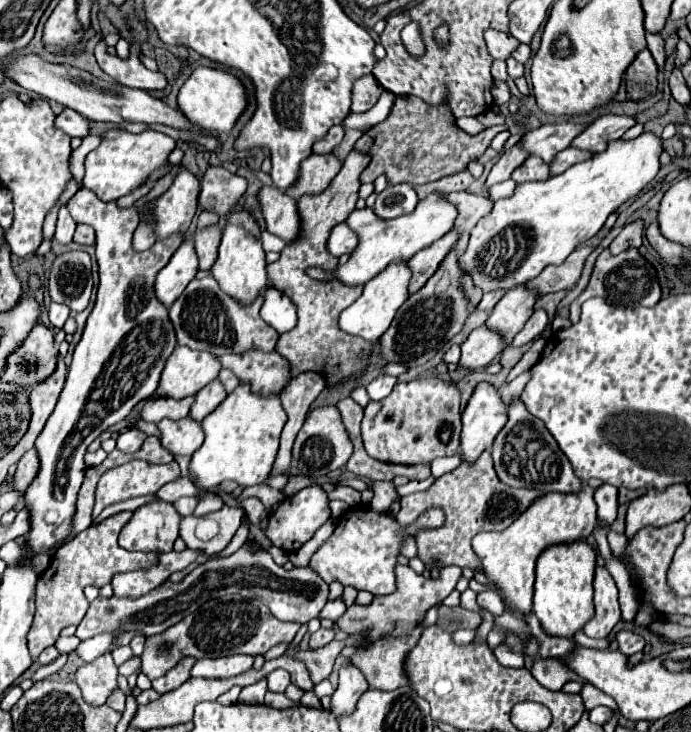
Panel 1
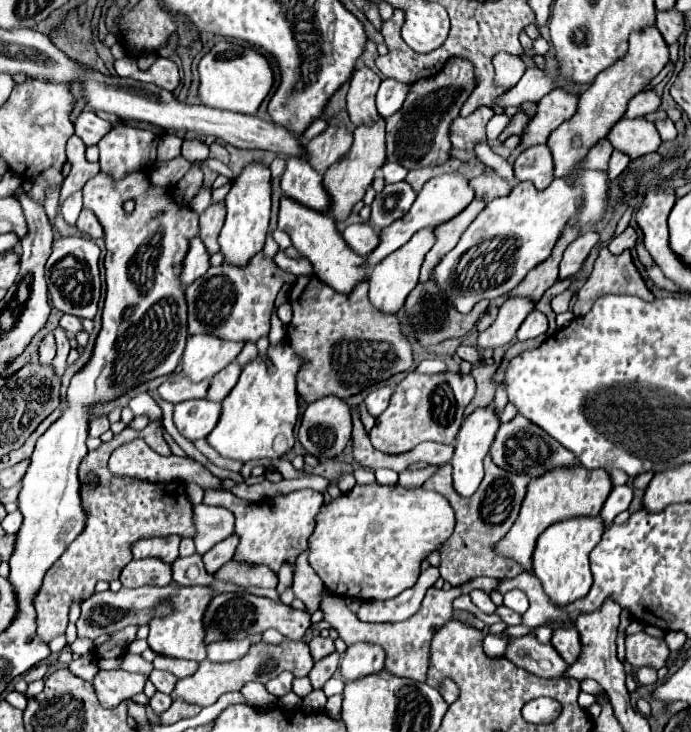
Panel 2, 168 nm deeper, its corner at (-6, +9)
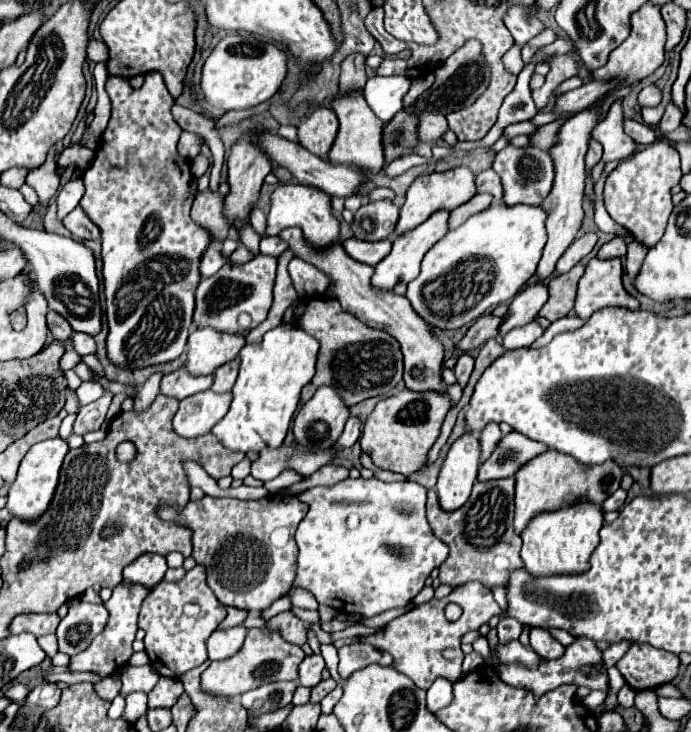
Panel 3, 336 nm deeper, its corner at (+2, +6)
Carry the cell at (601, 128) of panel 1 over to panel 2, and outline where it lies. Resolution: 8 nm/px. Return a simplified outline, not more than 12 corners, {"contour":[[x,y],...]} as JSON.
{"contour":[[653,90],[631,98],[623,118],[641,118],[661,104]]}

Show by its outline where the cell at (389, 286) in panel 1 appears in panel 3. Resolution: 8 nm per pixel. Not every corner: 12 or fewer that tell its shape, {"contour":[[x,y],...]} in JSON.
{"contour":[[449,211],[397,235],[375,267],[377,289],[393,289],[419,275],[423,255],[447,235]]}

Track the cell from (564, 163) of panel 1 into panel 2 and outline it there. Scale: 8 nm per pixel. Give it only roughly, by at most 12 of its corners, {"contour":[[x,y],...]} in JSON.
{"contour":[[607,138],[587,152],[581,166],[603,170],[609,164],[611,142]]}

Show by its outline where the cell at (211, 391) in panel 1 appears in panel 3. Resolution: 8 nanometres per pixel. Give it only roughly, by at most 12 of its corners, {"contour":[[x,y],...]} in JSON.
{"contour":[[241,359],[221,365],[215,371],[213,391],[231,391]]}

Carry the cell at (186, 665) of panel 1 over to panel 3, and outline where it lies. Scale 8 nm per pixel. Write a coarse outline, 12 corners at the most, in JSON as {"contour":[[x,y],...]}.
{"contour":[[161,677],[149,693],[149,709],[171,709],[183,693],[179,679]]}

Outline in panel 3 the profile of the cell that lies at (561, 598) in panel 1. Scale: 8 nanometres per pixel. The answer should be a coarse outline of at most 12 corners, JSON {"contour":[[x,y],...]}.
{"contour":[[603,509],[537,513],[521,533],[529,573],[585,573]]}

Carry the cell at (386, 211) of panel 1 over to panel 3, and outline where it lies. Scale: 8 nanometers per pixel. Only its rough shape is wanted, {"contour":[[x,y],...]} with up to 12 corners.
{"contour":[[393,201],[359,207],[351,231],[361,241],[383,241],[395,231]]}

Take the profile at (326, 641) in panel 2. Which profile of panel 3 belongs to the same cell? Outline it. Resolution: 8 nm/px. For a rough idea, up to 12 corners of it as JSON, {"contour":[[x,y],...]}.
{"contour":[[321,655],[305,657],[299,665],[299,685],[315,687],[325,661]]}

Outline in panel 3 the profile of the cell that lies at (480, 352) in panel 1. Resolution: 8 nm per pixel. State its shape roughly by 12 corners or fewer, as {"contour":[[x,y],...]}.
{"contour":[[543,281],[521,289],[499,335],[533,321],[549,297]]}

